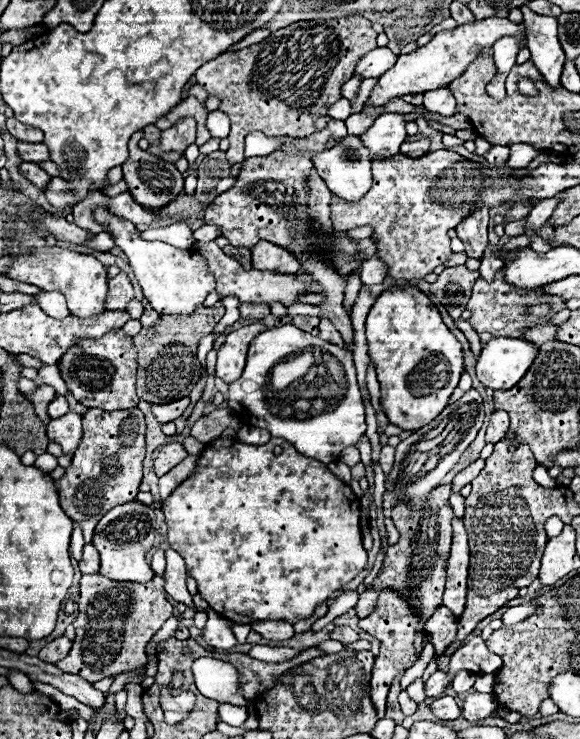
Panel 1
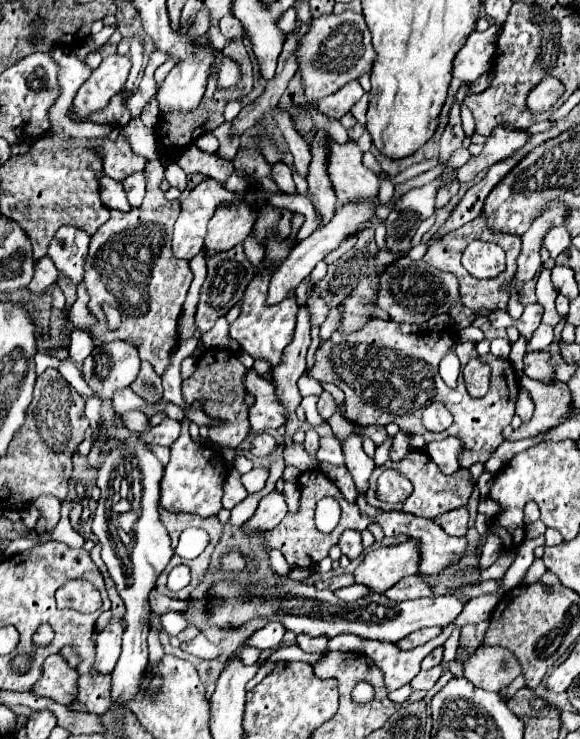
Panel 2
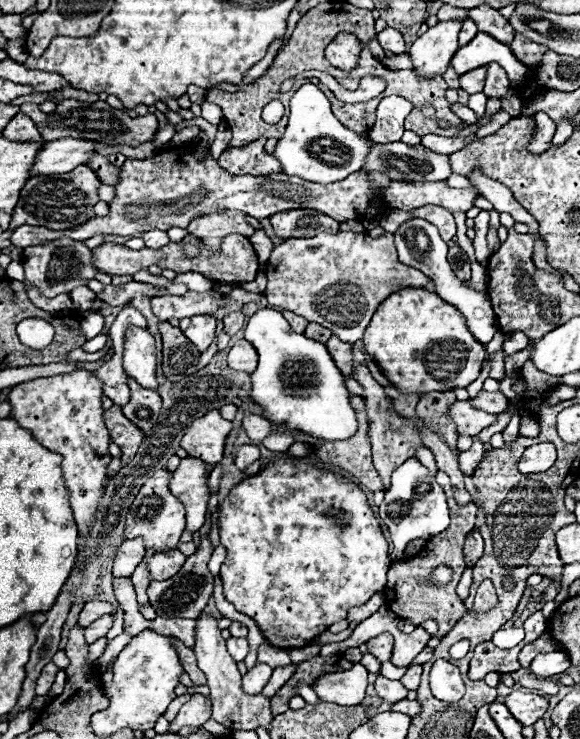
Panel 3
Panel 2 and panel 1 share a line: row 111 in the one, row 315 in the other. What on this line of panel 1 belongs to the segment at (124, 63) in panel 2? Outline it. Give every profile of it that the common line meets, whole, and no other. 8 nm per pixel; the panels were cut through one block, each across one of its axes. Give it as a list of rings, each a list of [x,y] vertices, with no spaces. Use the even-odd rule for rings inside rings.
[[[16,220],[16,228],[12,228],[12,232],[20,238],[16,238],[14,234],[10,234],[12,238],[6,240],[4,244],[4,254],[20,254],[12,266],[8,268],[6,276],[12,280],[20,280],[26,284],[34,284],[42,290],[60,290],[66,300],[68,300],[68,308],[72,312],[72,316],[78,318],[92,318],[92,316],[100,316],[106,310],[106,294],[108,294],[108,276],[106,276],[106,266],[100,264],[94,256],[90,254],[80,254],[80,252],[72,252],[72,250],[64,250],[58,246],[48,248],[44,244],[44,238],[36,234],[34,226],[28,226],[26,220]],[[30,248],[34,248],[32,254],[26,254]]]

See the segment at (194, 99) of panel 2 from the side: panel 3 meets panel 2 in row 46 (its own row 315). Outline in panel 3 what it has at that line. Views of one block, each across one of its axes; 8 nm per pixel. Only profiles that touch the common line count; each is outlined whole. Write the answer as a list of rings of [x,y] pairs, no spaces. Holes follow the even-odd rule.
[[[196,315],[192,316],[190,326],[184,330],[186,338],[198,346],[200,352],[204,352],[212,340],[214,340],[216,332],[216,318],[213,315]]]

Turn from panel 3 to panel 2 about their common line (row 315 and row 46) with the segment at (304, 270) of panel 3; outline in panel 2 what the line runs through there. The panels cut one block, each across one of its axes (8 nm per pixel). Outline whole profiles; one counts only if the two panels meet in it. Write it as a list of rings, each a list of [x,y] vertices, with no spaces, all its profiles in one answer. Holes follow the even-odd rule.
[[[342,10],[340,14],[324,14],[312,18],[308,32],[302,34],[296,48],[298,74],[302,78],[302,90],[306,100],[322,100],[352,80],[370,74],[376,60],[376,50],[372,46],[370,30],[364,22],[364,16],[354,10]]]

